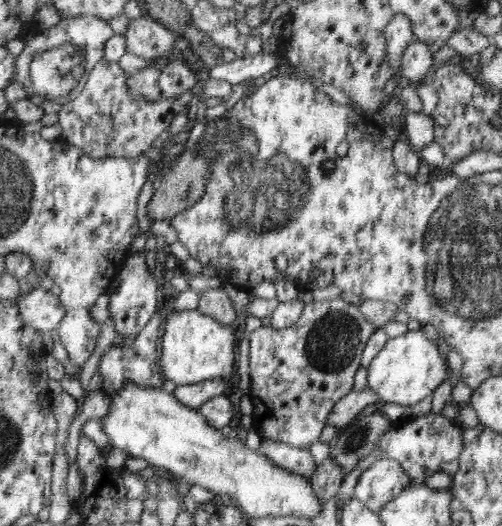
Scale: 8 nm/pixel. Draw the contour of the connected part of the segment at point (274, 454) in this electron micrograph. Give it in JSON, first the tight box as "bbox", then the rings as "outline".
{"bbox":[258,432,316,478],"outline":[[[261,432],[258,434],[261,438],[259,451],[275,465],[290,473],[296,473],[305,478],[311,477],[316,465],[308,448],[293,448],[286,444],[279,444],[279,442],[265,440]]]}

